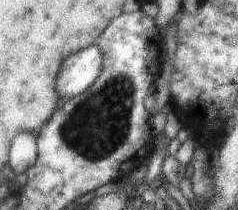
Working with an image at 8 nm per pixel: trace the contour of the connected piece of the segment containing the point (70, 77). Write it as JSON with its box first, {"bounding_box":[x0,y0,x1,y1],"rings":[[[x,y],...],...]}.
{"bounding_box":[58,44,104,98],"rings":[[[98,44],[86,48],[86,51],[78,51],[78,55],[70,55],[58,77],[58,93],[76,98],[97,82],[103,70],[104,56]]]}

